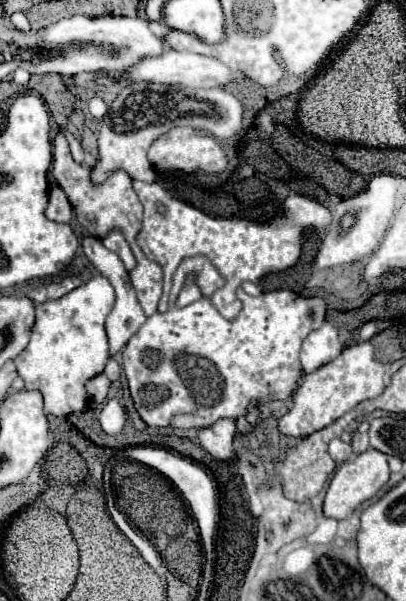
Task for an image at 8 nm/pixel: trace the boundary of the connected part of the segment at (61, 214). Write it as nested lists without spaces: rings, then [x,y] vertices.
[[[60,187],[50,189],[50,205],[46,209],[46,217],[58,223],[70,223],[72,205],[66,199],[66,193]]]

